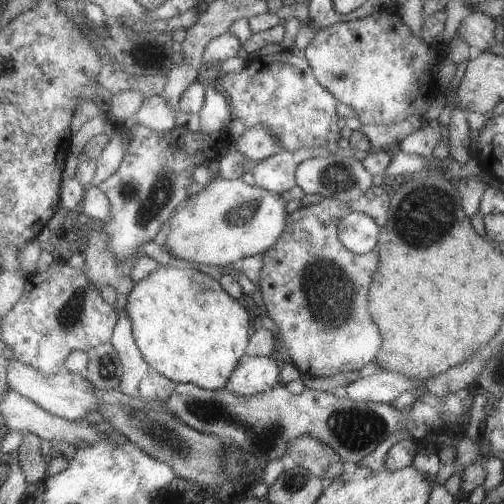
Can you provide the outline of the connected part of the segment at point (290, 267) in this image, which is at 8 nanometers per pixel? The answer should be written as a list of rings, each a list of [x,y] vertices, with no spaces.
[[[372,186],[359,200],[343,202],[339,198],[327,198],[317,204],[302,206],[287,216],[287,230],[279,242],[269,248],[264,255],[260,270],[260,291],[268,316],[279,329],[278,343],[282,343],[291,356],[292,364],[305,378],[327,378],[339,372],[361,370],[373,362],[381,348],[383,340],[373,316],[369,312],[369,288],[373,274],[379,266],[380,254],[376,248],[357,254],[351,252],[340,239],[339,223],[344,216],[353,210],[361,210],[371,216],[381,227],[389,220],[389,194],[383,188]]]

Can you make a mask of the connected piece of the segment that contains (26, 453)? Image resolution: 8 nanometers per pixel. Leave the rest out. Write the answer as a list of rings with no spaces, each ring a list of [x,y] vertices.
[[[23,430],[23,444],[18,448],[18,463],[26,476],[27,484],[37,484],[47,474],[47,458],[43,454],[41,442],[43,439],[38,434]]]

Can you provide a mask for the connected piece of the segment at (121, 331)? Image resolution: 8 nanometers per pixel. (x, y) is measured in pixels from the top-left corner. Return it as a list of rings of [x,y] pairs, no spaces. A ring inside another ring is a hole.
[[[126,309],[120,312],[112,343],[118,350],[124,366],[120,390],[129,396],[145,398],[145,400],[167,401],[171,398],[174,383],[170,378],[157,372],[137,346],[131,320]]]

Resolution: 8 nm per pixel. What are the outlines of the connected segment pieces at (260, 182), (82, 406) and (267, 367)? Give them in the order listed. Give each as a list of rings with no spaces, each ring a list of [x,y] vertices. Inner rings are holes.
[[[311,148],[285,150],[262,160],[251,170],[255,184],[275,194],[291,190],[297,185],[299,165],[315,153]]]
[[[9,360],[9,372],[7,372],[7,380],[9,381],[9,388],[13,392],[17,392],[29,400],[33,400],[35,404],[39,404],[43,410],[51,412],[57,416],[66,418],[70,421],[78,421],[86,418],[89,411],[100,412],[99,400],[95,396],[95,392],[91,390],[91,382],[85,376],[79,374],[69,373],[63,370],[59,374],[43,374],[41,370],[29,366],[17,360]]]
[[[243,356],[225,390],[241,396],[253,396],[279,384],[282,362],[272,356]]]

